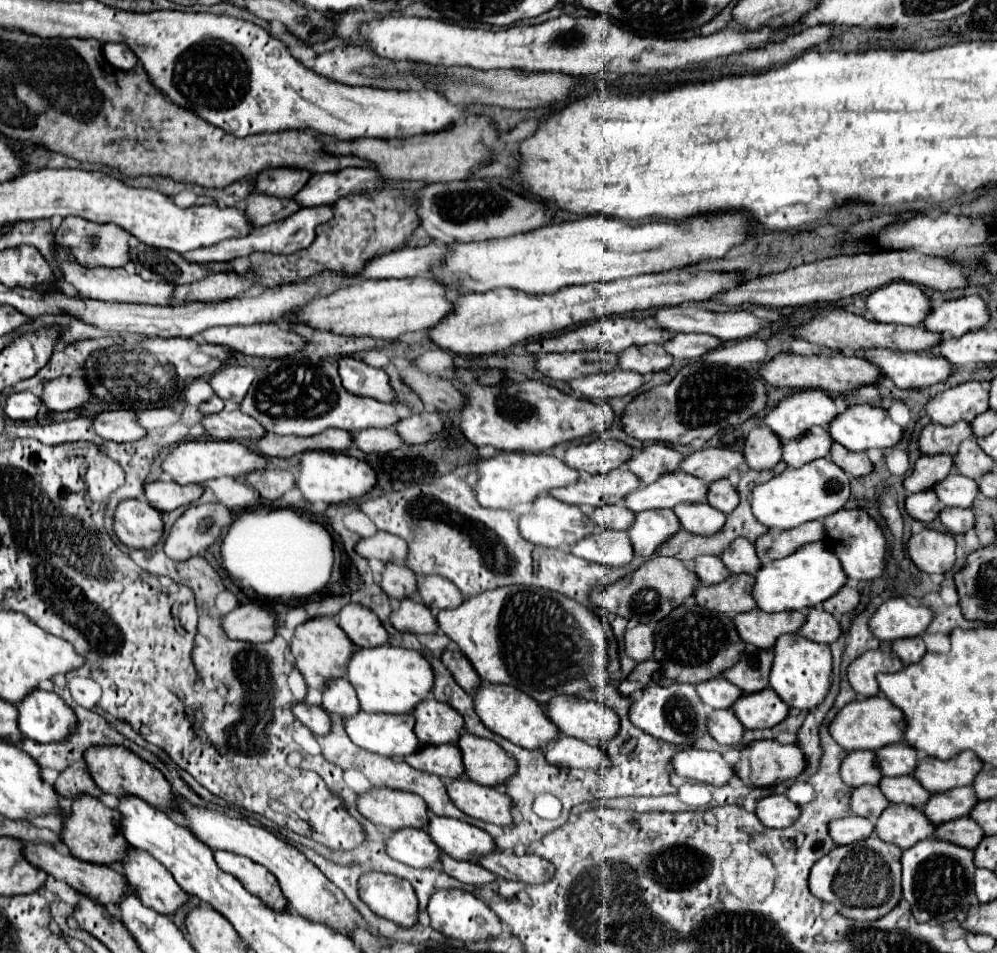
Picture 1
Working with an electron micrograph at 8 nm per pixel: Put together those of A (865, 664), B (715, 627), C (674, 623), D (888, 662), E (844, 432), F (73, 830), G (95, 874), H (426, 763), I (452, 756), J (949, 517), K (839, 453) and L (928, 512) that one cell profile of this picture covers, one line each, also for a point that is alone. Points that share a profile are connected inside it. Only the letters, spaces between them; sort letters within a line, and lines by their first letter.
A D
B C
E
F
G
H I
J
K
L

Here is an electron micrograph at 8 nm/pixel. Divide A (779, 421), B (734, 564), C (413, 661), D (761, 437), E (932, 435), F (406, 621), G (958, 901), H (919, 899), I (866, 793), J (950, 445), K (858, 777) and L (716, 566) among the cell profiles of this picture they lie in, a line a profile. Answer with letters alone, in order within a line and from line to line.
A
B
C
D
E J
F
G H
I
K
L

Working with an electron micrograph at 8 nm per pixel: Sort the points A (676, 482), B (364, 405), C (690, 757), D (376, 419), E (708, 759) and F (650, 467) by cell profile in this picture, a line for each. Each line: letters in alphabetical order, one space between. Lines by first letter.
A
B D
C E
F

